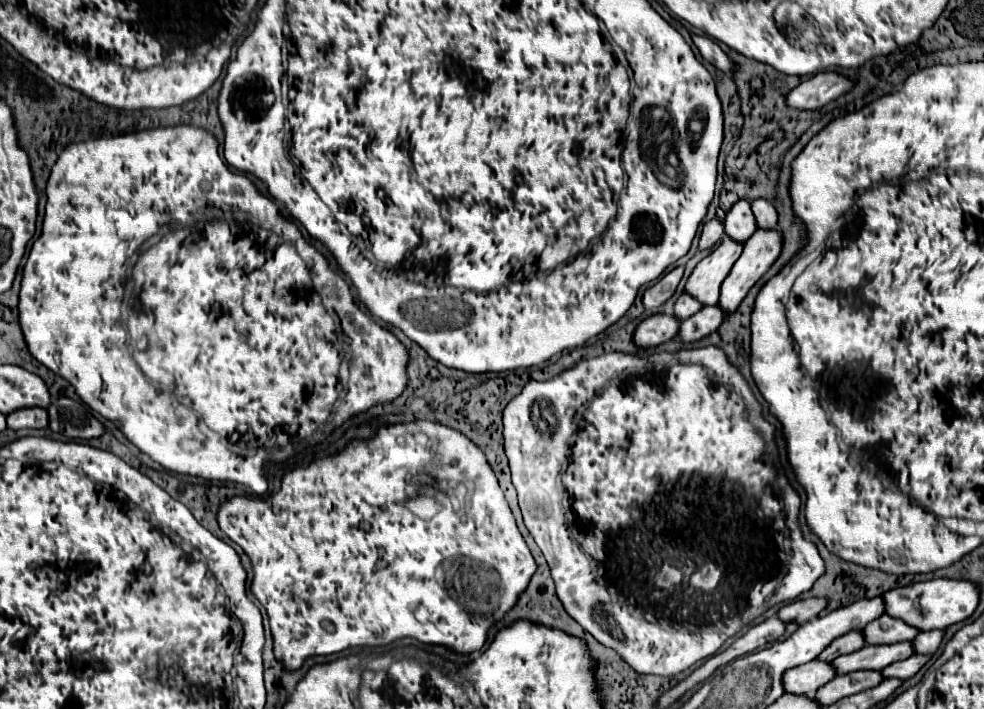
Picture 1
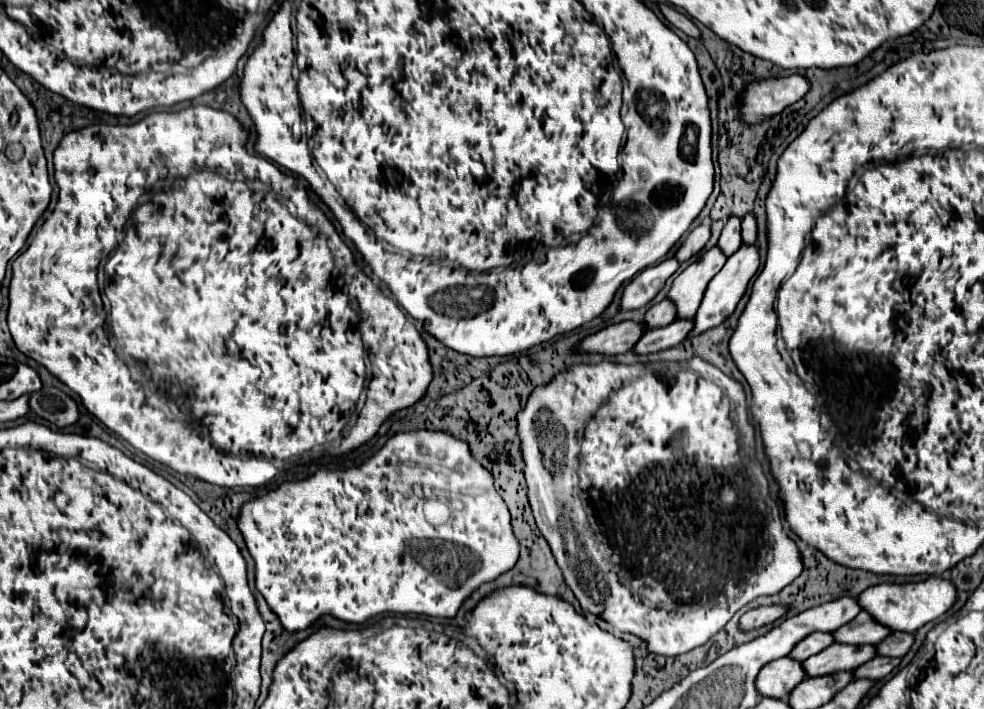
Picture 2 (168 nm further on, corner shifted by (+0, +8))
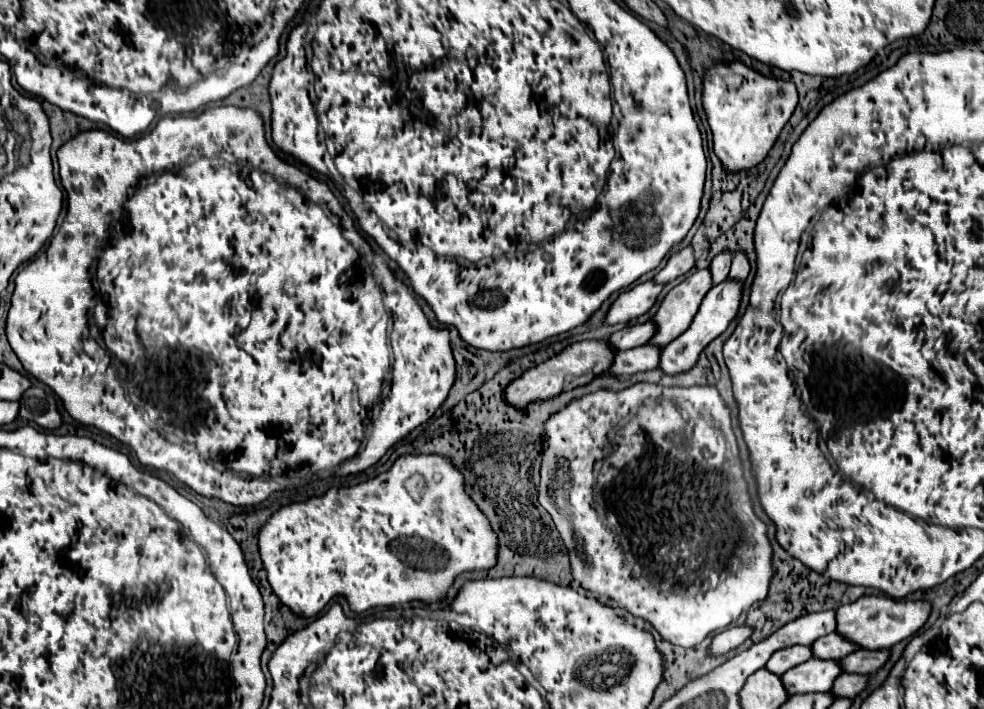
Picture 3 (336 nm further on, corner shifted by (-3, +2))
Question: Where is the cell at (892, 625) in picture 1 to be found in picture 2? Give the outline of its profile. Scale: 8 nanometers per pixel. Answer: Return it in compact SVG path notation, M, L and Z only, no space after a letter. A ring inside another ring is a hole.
M860 612L852 622L840 626L840 630L834 630L832 636L838 644L850 644L850 646L862 646L862 644L878 644L888 636L890 630L874 622L866 612Z

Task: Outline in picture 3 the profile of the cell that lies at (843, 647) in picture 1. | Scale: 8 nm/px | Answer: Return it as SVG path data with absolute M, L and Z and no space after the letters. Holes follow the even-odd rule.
M791 646L791 648L783 648L779 652L775 652L775 656L771 656L771 660L767 662L767 670L777 672L779 676L807 660L813 658L811 646Z

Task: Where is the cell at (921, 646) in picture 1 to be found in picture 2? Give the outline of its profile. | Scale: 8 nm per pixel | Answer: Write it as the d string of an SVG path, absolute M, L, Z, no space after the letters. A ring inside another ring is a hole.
M892 632L888 634L880 644L876 644L876 656L890 656L890 658L900 658L904 656L914 642L912 634L904 632Z

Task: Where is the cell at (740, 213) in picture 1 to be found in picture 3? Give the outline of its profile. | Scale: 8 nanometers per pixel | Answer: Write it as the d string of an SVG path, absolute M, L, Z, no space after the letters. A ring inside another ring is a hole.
M727 248L723 252L719 252L713 260L711 260L711 274L713 274L713 284L717 284L719 280L725 280L729 276L729 268L731 268L731 258L733 252Z

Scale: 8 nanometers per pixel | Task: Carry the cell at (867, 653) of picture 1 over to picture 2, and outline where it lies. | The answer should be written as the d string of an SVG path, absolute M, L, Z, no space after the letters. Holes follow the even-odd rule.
M832 644L822 650L822 654L814 654L812 658L804 660L804 674L806 678L828 676L844 670L854 670L860 664L868 662L876 656L874 646L848 646L848 644Z

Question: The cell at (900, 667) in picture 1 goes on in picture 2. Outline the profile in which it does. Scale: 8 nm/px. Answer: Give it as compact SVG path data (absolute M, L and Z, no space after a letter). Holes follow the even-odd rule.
M872 658L868 662L864 662L864 666L858 666L856 670L852 670L852 676L858 678L868 678L868 680L880 680L884 676L890 674L890 670L894 670L900 664L900 658Z

